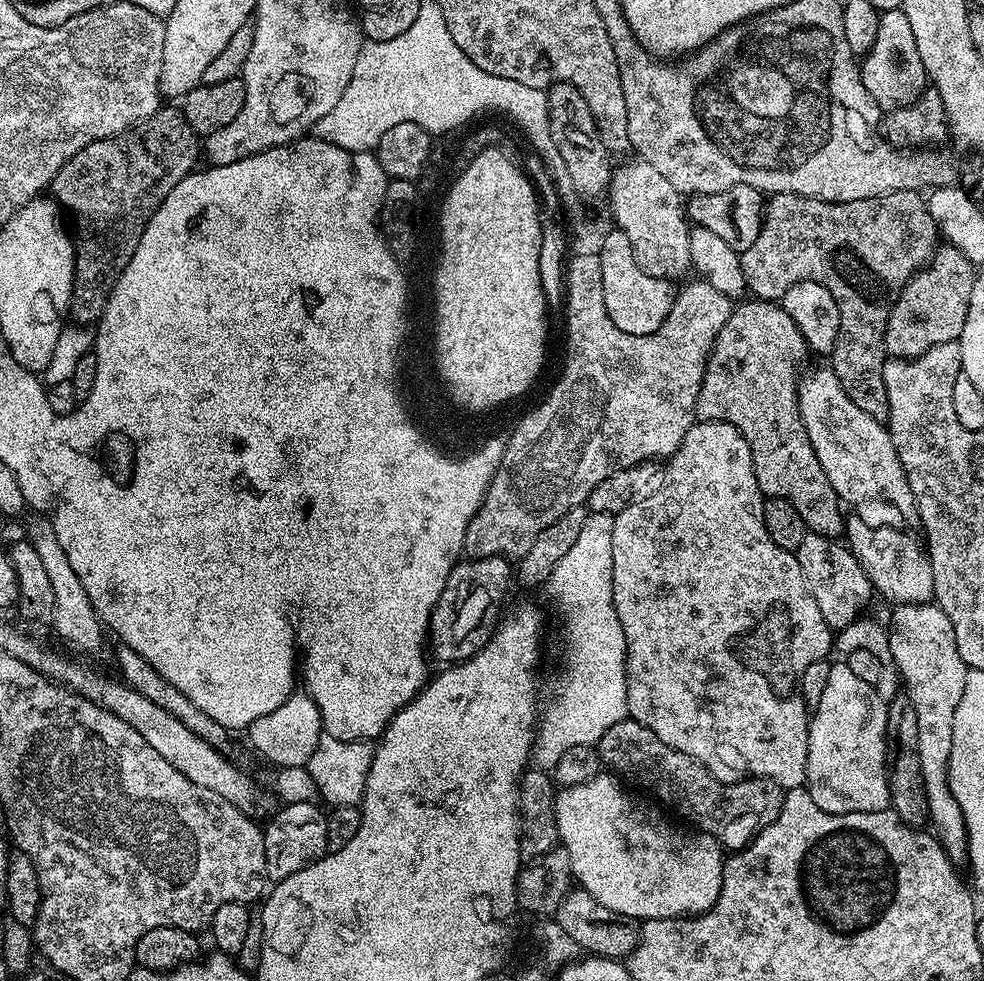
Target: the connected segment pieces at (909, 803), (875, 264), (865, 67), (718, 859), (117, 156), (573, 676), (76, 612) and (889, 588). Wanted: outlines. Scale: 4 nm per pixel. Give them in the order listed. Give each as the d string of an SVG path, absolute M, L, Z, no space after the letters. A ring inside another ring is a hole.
M907 694L896 695L887 701L887 706L884 769L890 790L888 802L891 811L896 812L904 824L920 826L928 820L928 799L922 778L922 761L918 759L918 714Z
M775 193L767 201L764 225L754 246L740 253L740 265L748 283L747 291L761 296L764 302L776 302L776 288L790 290L788 284L794 286L798 282L818 282L834 294L840 311L840 342L832 351L830 369L850 401L868 414L888 409L883 339L892 307L912 277L932 259L938 244L912 244L912 240L924 240L920 236L924 228L912 216L904 244L892 240L896 248L892 244L876 248L876 236L868 240L868 220L864 216L852 216L852 208L860 208L860 204ZM780 240L784 240L784 276L780 276Z
M903 7L880 13L878 38L874 38L874 46L870 46L859 65L860 77L866 90L870 90L870 98L884 110L907 107L929 87L928 75L914 43L914 30L910 30L910 18L906 18Z
M599 774L588 780L585 784L570 785L561 787L556 793L556 821L558 822L559 843L566 850L570 858L570 866L575 883L583 888L585 892L594 894L602 906L610 906L610 910L618 910L618 914L626 914L631 920L643 922L645 920L665 920L675 916L691 916L701 912L709 912L718 902L720 891L722 890L722 874L724 873L724 862L726 859L725 849L721 848L718 841L713 836L708 836L702 831L687 830L688 832L675 832L662 817L650 809L640 809L626 793L623 792L621 781L612 774Z
M161 106L150 118L105 140L94 142L74 154L62 170L52 180L50 192L65 209L72 211L76 219L74 243L76 246L76 281L72 283L72 307L70 316L77 325L92 326L99 321L106 310L106 302L130 258L134 258L134 250L138 250L138 242L142 242L142 230L154 218L158 206L166 202L166 194L182 182L197 167L196 159L202 156L201 137L186 122L183 111L176 112L168 106Z
M589 512L586 522L582 522L582 530L578 533L578 539L574 542L574 547L558 561L558 566L554 566L554 574L550 574L546 585L546 591L550 599L556 603L556 616L560 619L560 624L564 627L564 673L560 676L560 681L556 684L556 697L552 700L552 705L548 709L543 709L538 723L534 729L534 743L532 746L531 759L535 767L540 770L552 770L556 765L559 756L576 744L596 746L599 745L602 734L610 730L618 722L622 722L628 716L628 703L626 702L626 634L622 634L622 622L618 622L618 610L614 610L614 517L601 512Z
M43 518L37 521L29 528L27 537L41 556L46 574L53 586L54 609L51 629L72 647L82 652L94 652L102 644L102 634L104 635L103 625L100 623L99 616L93 610L93 604L90 602L89 595L86 594L86 588L78 580L78 574L74 572L73 566L62 548L58 536L54 534L54 528L48 520Z
M849 515L846 520L846 543L858 558L862 570L866 570L866 578L870 578L873 589L886 599L896 604L927 604L934 597L934 574L932 564L928 561L925 545L920 544L908 532L900 528L879 528L876 524L867 524L860 516Z

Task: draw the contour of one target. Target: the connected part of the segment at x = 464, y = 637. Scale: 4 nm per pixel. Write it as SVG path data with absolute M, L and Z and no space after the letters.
M487 556L481 560L465 559L450 570L450 578L428 620L428 640L433 661L441 660L444 666L460 664L481 648L481 641L497 627L501 619L500 607L504 604L508 583L514 580L513 565L508 564L511 563L503 556Z

